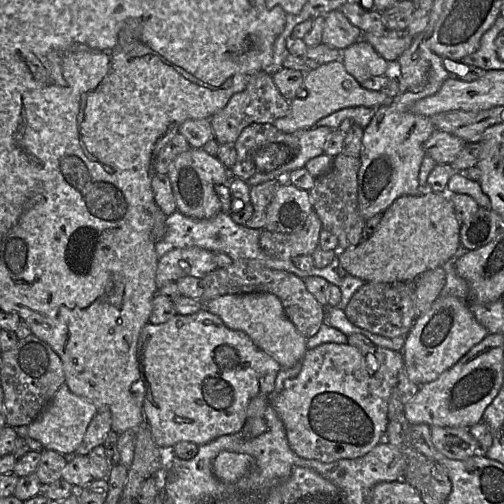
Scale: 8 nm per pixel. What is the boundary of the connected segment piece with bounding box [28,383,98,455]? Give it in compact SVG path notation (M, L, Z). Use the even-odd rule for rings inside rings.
M64 383L41 414L28 425L28 433L31 438L41 443L44 450L53 450L62 455L74 453L97 413L97 408L90 401L73 394Z

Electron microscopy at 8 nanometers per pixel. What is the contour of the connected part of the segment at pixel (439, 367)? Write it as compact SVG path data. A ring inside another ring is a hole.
M438 297L428 311L416 318L406 336L402 356L409 379L420 386L436 380L488 334L475 318L467 300Z

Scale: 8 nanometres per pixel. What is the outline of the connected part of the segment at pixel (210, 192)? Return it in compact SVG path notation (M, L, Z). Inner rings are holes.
M191 148L179 154L169 165L167 173L175 196L177 210L193 219L210 219L222 211L216 186L228 180L228 169L217 156L211 156L203 148Z

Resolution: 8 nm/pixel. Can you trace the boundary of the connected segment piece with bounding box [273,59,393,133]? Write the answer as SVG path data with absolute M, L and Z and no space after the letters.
M337 59L321 66L310 69L304 74L304 87L307 89L306 98L294 98L289 102L289 113L273 123L274 126L284 132L293 133L299 129L311 128L317 121L347 107L363 106L377 108L388 105L393 98L380 91L368 90L361 86L356 79L350 75L341 59Z

